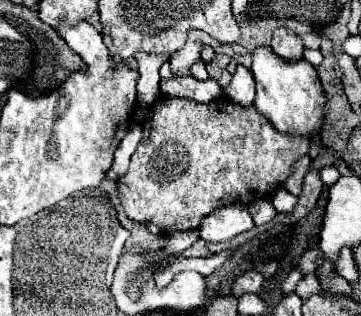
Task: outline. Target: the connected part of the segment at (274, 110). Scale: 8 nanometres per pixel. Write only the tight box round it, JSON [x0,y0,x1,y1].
[252,47,328,137]

